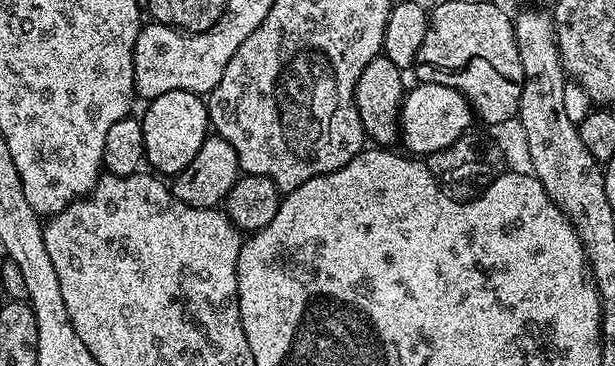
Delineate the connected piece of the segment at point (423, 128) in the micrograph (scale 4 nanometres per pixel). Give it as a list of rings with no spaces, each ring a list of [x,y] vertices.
[[[440,84],[414,85],[416,88],[403,97],[403,106],[399,110],[399,134],[401,144],[408,153],[419,158],[426,158],[437,150],[445,150],[457,138],[468,135],[467,128],[473,121],[473,109],[470,101],[456,88]]]

